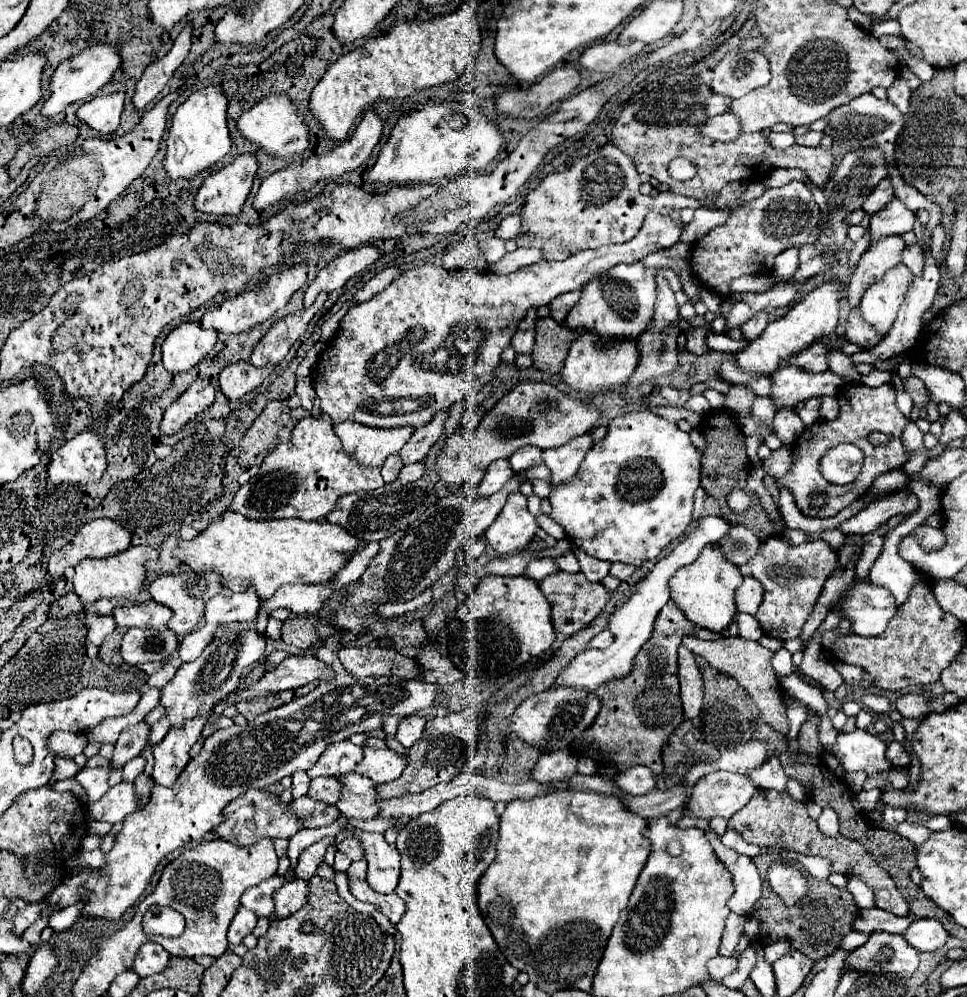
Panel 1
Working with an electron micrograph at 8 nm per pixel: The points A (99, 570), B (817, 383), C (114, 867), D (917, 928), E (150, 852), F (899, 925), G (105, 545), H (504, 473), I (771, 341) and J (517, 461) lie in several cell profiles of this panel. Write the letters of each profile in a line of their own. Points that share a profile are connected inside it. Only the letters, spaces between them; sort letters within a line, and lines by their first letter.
A
B
C E
D
F
G
H
I
J

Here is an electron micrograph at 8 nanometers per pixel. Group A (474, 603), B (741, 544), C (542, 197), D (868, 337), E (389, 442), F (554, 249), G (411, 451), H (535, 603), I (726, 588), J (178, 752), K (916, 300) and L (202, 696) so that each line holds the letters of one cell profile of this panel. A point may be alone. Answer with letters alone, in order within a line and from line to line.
A H
B
C F
D
E
G
I
J
K
L

